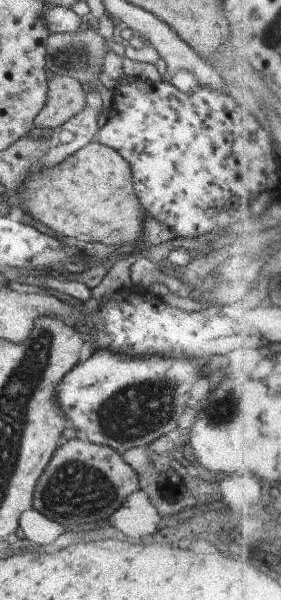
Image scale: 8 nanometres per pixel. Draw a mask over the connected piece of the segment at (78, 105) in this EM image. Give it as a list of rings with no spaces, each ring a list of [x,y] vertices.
[[[52,75],[46,82],[46,99],[32,126],[50,132],[74,117],[85,106],[81,83],[67,75]]]

